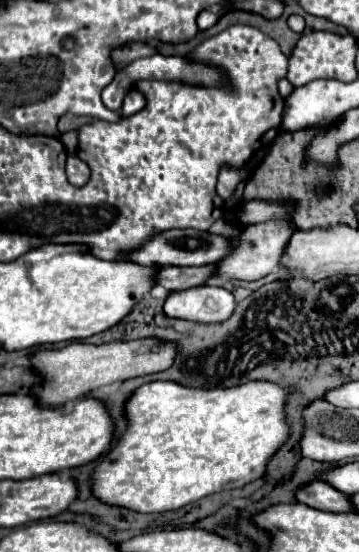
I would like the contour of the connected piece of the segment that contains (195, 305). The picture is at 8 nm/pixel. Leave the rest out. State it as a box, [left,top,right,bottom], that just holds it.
[164,286,234,324]

